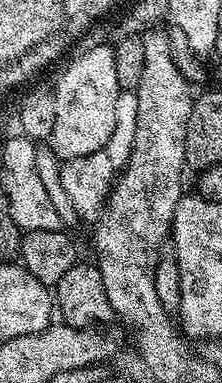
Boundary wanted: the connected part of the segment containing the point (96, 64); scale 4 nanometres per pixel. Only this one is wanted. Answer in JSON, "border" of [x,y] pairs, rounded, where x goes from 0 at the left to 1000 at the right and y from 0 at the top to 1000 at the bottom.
{"border":[[[437,115],[387,136],[365,136],[275,188],[257,219],[234,222],[248,245],[248,339],[230,339],[212,376],[239,389],[261,418],[288,423],[320,413],[374,413],[374,402],[428,402],[446,381],[500,360],[500,339],[518,339],[518,266],[541,256],[554,232],[527,201],[527,138],[505,123]]]}

